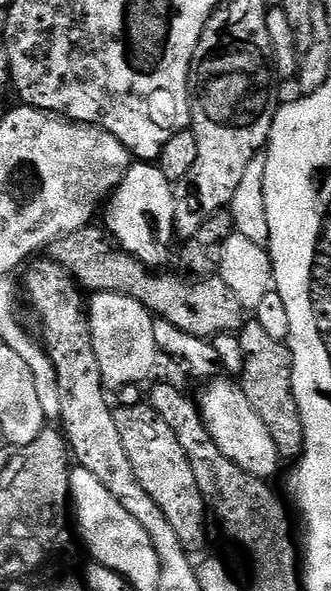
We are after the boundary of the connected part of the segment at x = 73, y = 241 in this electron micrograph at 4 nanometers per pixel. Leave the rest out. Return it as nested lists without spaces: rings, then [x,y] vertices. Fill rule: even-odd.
[[[101,226],[81,227],[76,233],[57,239],[50,244],[48,255],[68,269],[87,292],[107,291],[132,297],[143,303],[151,315],[170,322],[192,337],[213,341],[218,335],[232,335],[242,330],[242,302],[228,285],[224,285],[222,278],[198,277],[191,281],[185,274],[166,275],[168,273],[151,270],[123,250]]]

